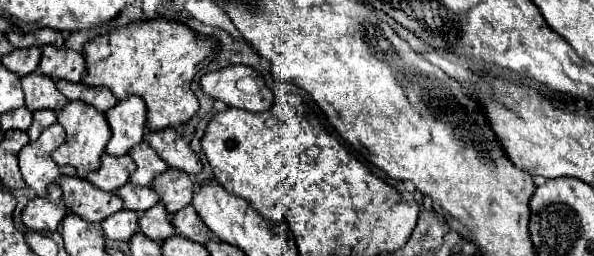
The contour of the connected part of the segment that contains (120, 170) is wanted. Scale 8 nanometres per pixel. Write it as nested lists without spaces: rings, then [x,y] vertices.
[[[104,153],[100,169],[88,173],[86,179],[102,191],[116,191],[130,181],[130,175],[134,173],[134,169],[136,169],[136,163],[132,161],[130,155],[110,157]]]

